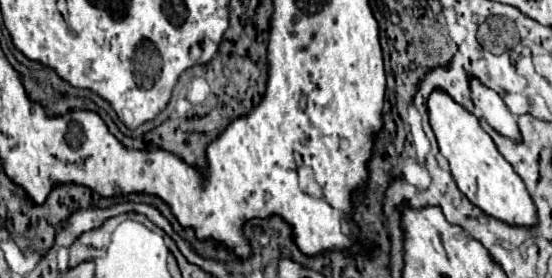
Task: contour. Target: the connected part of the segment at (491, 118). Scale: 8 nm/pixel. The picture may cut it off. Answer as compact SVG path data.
M471 77L469 85L471 85L473 103L475 103L475 109L479 111L479 115L485 117L489 121L489 125L495 127L497 133L501 133L509 139L521 139L521 135L517 131L517 121L511 115L511 111L507 109L507 105L503 103L503 99L493 89L481 85L481 81L477 77Z

